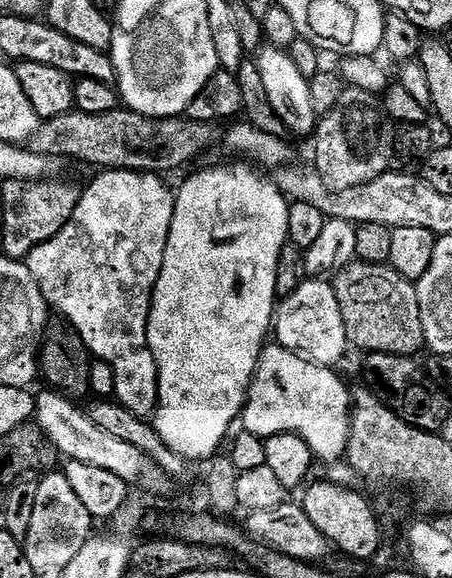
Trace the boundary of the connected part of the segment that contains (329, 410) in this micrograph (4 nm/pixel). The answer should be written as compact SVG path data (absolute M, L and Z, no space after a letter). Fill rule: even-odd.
M263 348L240 424L245 431L263 438L291 432L308 442L319 461L338 462L346 455L350 437L352 392L333 367L306 359L310 358L289 348Z

